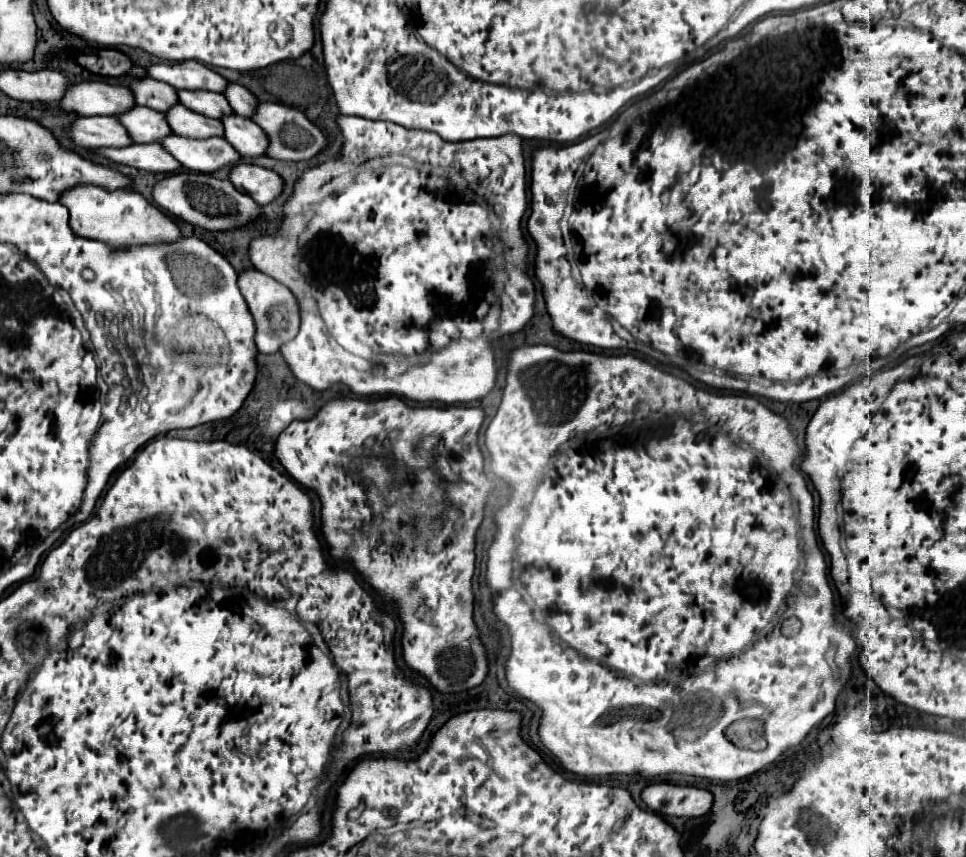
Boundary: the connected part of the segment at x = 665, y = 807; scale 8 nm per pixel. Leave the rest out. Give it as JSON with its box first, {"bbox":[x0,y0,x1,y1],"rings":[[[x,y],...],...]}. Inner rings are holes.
{"bbox":[641,784,713,818],"rings":[[[651,784],[643,788],[641,800],[653,812],[661,816],[697,818],[703,816],[713,802],[711,792],[693,786],[673,786],[673,784]]]}

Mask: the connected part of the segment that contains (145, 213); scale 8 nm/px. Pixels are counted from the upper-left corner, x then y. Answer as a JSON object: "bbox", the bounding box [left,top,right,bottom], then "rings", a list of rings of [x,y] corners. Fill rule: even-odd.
{"bbox":[59,184,181,248],"rings":[[[77,184],[65,190],[59,198],[61,204],[69,208],[69,224],[73,232],[79,236],[91,236],[95,240],[103,240],[113,248],[123,248],[131,244],[155,244],[155,242],[171,242],[179,240],[181,232],[177,224],[163,214],[159,208],[149,204],[141,194],[129,192],[125,188],[107,190],[93,184]]]}

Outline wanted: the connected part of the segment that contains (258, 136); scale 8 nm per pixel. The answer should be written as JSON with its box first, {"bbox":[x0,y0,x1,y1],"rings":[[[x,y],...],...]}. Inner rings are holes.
{"bbox":[221,114,267,158],"rings":[[[229,114],[221,118],[223,122],[223,138],[245,158],[263,156],[267,148],[267,136],[263,136],[263,130],[255,126],[249,118],[243,118],[239,114]]]}

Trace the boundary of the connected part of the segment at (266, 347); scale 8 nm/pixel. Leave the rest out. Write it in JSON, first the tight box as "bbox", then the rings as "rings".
{"bbox":[237,270,299,354],"rings":[[[241,270],[237,278],[239,290],[249,306],[249,312],[255,320],[255,346],[261,354],[275,354],[279,346],[287,340],[291,340],[297,334],[299,328],[299,308],[295,296],[289,292],[287,286],[279,284],[271,276],[265,276],[259,270]]]}

